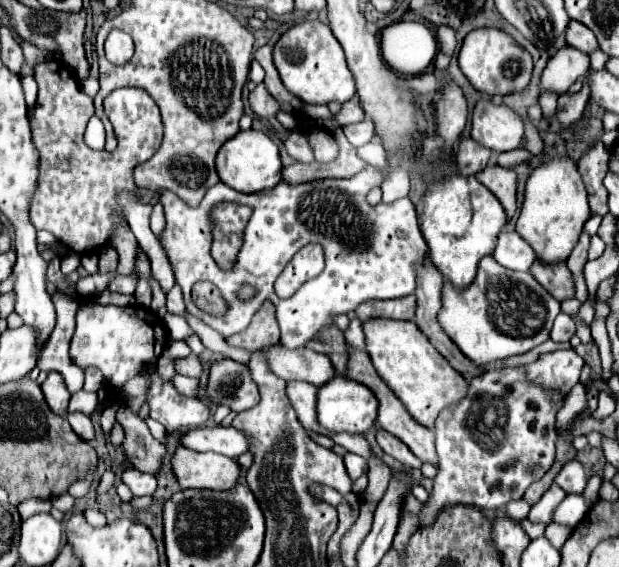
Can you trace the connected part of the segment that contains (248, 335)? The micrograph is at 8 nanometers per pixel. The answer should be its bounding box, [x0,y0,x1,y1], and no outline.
[226,302,280,352]

